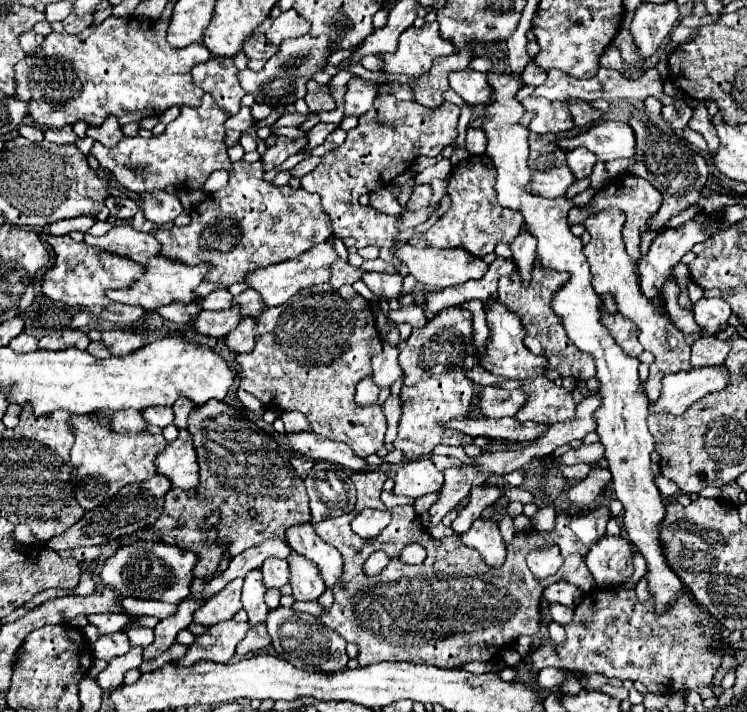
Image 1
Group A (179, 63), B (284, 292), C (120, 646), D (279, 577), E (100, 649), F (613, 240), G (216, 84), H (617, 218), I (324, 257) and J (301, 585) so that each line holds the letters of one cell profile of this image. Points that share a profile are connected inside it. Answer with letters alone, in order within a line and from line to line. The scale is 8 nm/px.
A
B I
C E
D
F H
G
J

